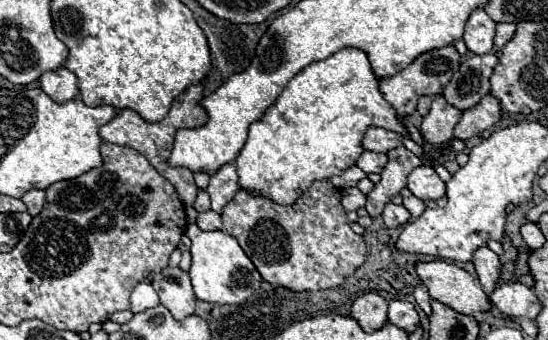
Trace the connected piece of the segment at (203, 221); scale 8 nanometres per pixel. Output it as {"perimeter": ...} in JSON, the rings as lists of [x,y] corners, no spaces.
{"perimeter":[[[203,211],[199,213],[197,217],[197,225],[203,229],[203,231],[215,231],[215,229],[221,229],[221,215],[215,213],[215,211]]]}

